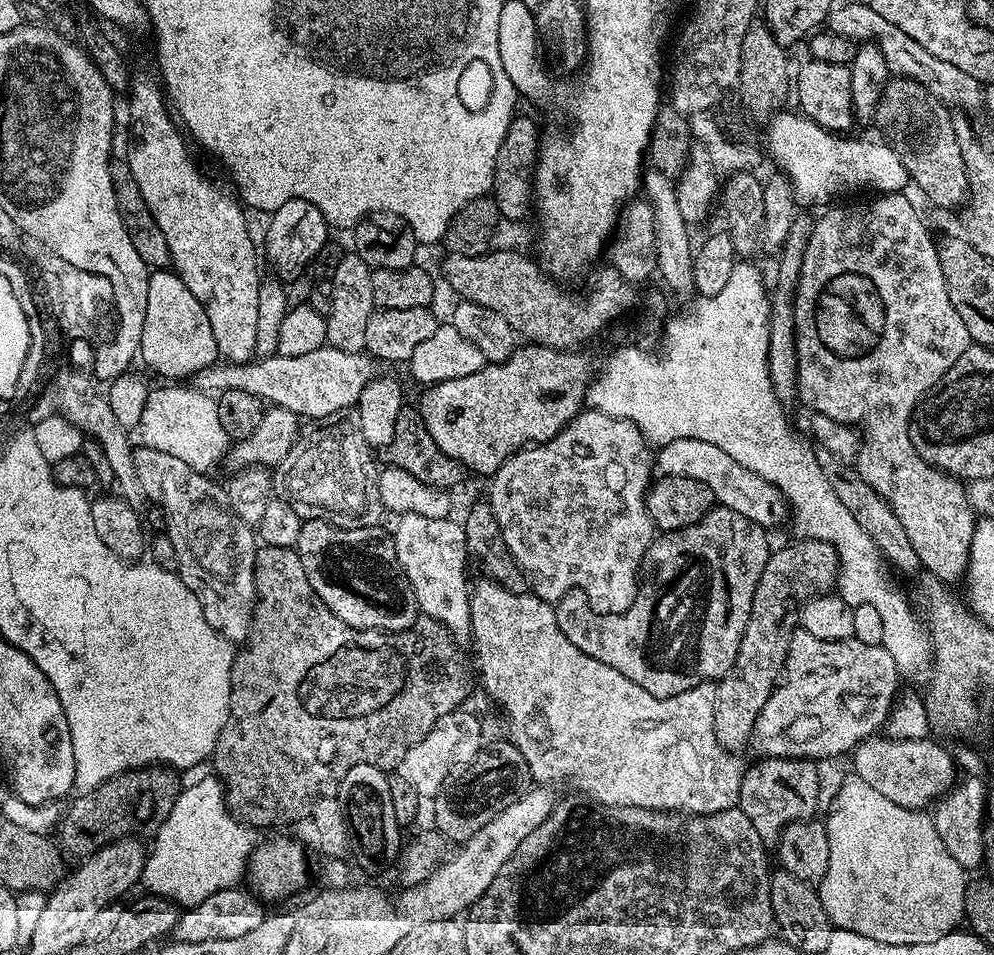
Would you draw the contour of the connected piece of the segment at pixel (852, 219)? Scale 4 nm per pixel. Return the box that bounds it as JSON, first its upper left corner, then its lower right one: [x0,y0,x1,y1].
[792,194,978,582]

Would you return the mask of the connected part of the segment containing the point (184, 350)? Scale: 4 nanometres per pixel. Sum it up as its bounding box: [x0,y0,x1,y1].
[138,269,219,378]

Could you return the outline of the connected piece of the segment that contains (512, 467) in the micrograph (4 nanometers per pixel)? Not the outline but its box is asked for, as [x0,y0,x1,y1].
[486,410,658,616]

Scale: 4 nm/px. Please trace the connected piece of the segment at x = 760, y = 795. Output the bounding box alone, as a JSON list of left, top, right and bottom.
[738,756,820,842]

